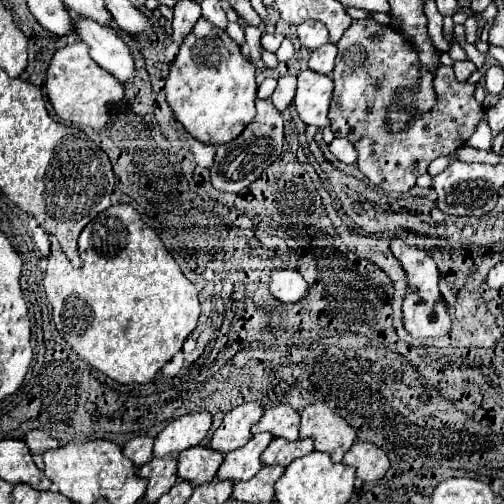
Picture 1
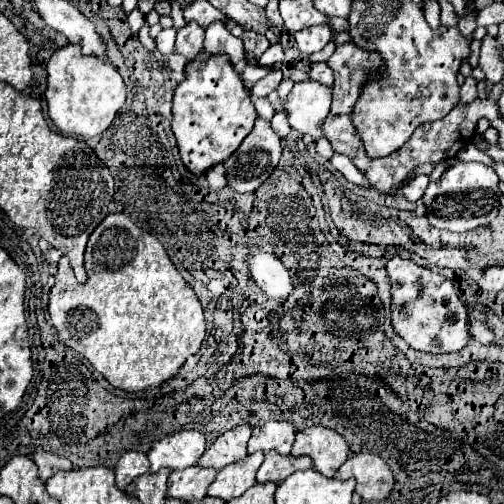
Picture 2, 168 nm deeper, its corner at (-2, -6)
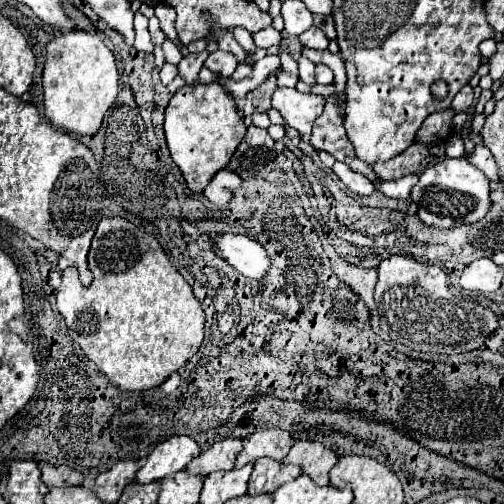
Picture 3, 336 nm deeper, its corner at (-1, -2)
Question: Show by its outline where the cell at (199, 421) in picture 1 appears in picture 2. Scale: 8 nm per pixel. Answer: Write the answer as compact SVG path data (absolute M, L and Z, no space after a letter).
M181 430L155 442L149 452L151 472L161 468L183 470L199 462L205 450L205 434L199 430Z

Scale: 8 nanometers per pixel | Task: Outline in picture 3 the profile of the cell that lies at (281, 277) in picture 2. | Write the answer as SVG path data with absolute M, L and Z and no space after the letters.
M222 232L212 238L212 252L248 278L264 278L270 266L266 250L244 234Z

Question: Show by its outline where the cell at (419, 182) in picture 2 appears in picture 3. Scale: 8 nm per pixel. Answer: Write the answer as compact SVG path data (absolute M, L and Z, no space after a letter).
M416 174L398 178L398 180L382 180L382 178L372 180L372 184L374 184L376 190L380 190L384 196L398 198L398 200L408 200L410 198L410 190L412 190L412 186L416 182L418 182L418 176Z

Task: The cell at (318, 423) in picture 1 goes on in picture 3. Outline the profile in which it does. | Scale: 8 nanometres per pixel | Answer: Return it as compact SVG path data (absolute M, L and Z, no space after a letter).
M296 442L282 462L298 464L302 468L302 474L310 476L314 480L314 484L326 486L328 472L336 464L336 460L338 460L338 456L318 442Z

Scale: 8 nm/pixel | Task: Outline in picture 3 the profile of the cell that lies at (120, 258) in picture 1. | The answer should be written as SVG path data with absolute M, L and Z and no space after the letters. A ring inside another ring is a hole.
M124 218L100 220L88 262L94 282L88 288L68 284L64 270L62 286L56 294L58 310L66 320L70 336L80 342L94 332L88 338L94 344L88 348L94 350L86 354L94 358L94 364L114 386L128 392L160 386L198 352L204 340L202 304L194 298L190 284L170 264L158 240ZM114 326L120 326L118 334Z

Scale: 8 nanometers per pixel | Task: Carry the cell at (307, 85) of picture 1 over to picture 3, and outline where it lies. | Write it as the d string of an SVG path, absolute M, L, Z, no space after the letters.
M276 88L272 94L272 108L282 114L286 124L310 136L314 120L322 114L324 98L316 94L300 94L296 88Z

